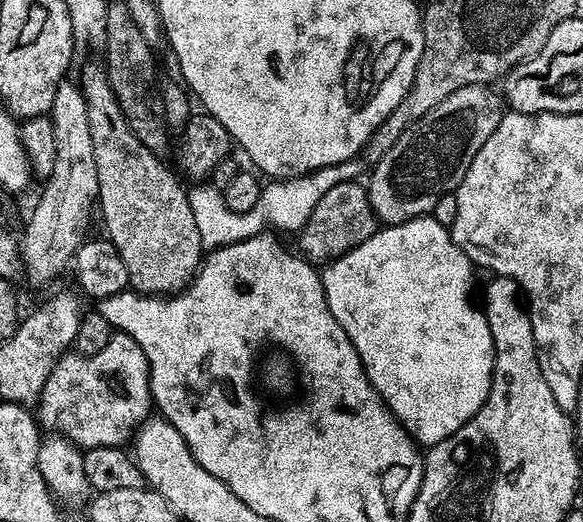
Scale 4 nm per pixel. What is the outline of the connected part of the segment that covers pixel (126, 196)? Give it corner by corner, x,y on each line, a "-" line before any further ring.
105,64
86,66
82,71
80,84
84,99
88,103
88,128
92,131
92,147
96,154
98,176
96,201
100,209
102,205
102,221
106,224
105,236
116,247
116,251
120,251
120,259
124,259
124,267
128,267
130,285
139,294
181,293
194,280
204,261
200,231
196,231
196,219
192,219
187,186
182,186
178,182
179,174
173,168
170,170
165,165
167,162
154,155
133,133
110,86

